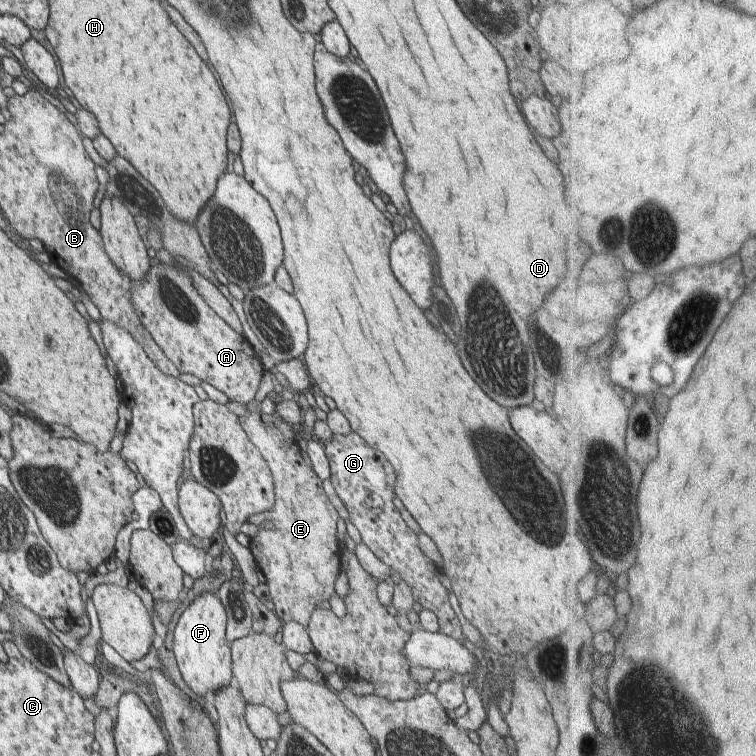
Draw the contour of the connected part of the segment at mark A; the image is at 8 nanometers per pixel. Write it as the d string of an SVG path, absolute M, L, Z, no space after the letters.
M153 262L149 271L137 281L131 281L131 303L136 316L150 333L154 342L166 358L182 373L189 372L192 376L208 382L210 386L218 388L230 400L246 405L254 400L260 380L264 374L264 367L260 357L244 335L237 333L216 311L200 296L193 285L192 277L182 267Z

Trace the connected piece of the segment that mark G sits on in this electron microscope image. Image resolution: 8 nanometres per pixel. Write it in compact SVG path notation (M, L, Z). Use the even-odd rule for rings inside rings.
M356 431L347 435L333 434L331 440L320 439L330 463L331 477L336 494L348 510L352 524L360 531L362 543L384 565L396 570L422 609L431 611L438 617L440 633L460 640L464 644L461 624L448 599L448 590L438 578L439 569L422 553L418 546L418 536L411 530L394 505L396 473L383 452L365 442Z

